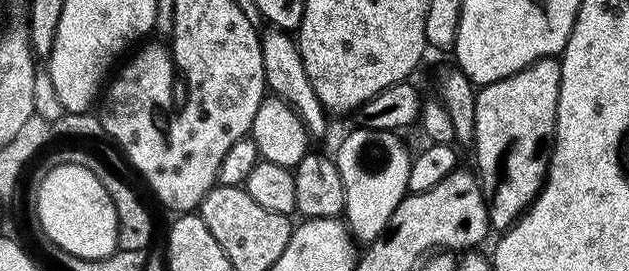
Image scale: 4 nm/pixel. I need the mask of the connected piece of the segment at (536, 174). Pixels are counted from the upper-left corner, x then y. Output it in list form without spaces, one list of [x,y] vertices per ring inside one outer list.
[[[555,57],[538,59],[501,81],[484,83],[478,88],[474,166],[487,197],[487,222],[492,228],[513,226],[539,196],[547,178],[547,164],[551,162],[560,93],[561,62]]]

